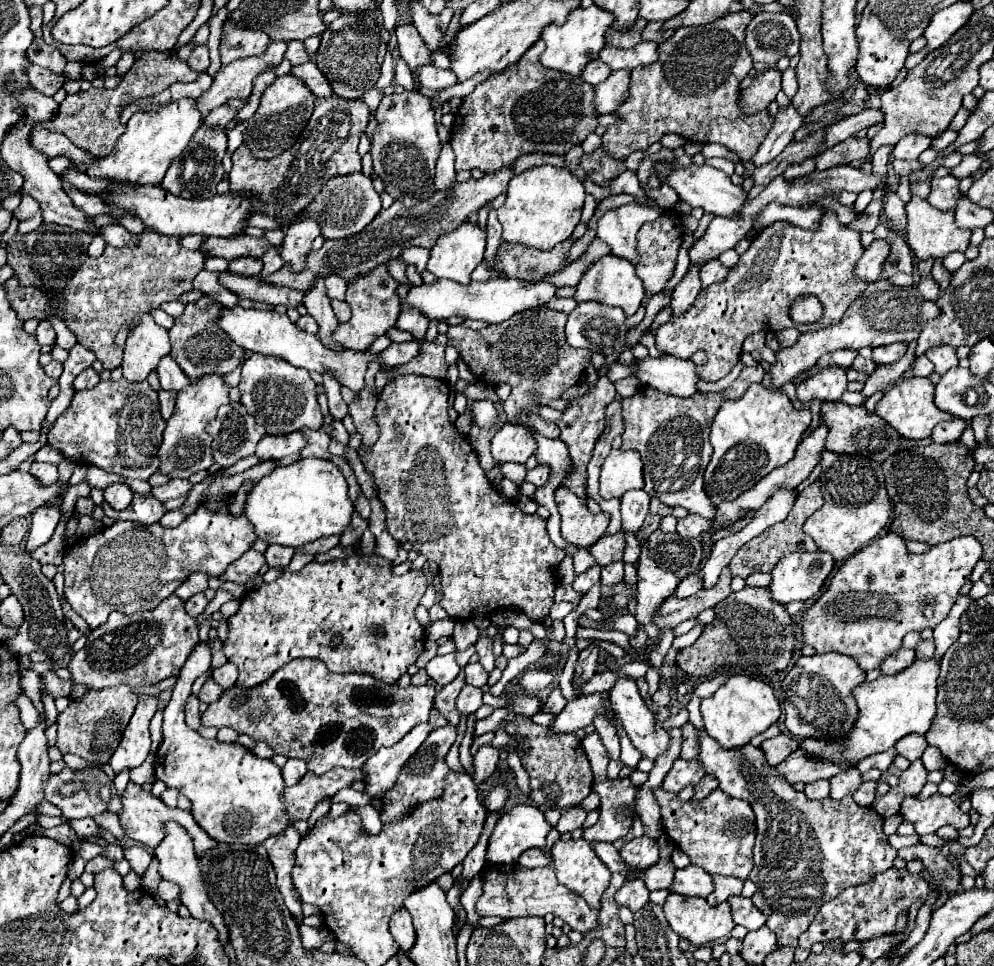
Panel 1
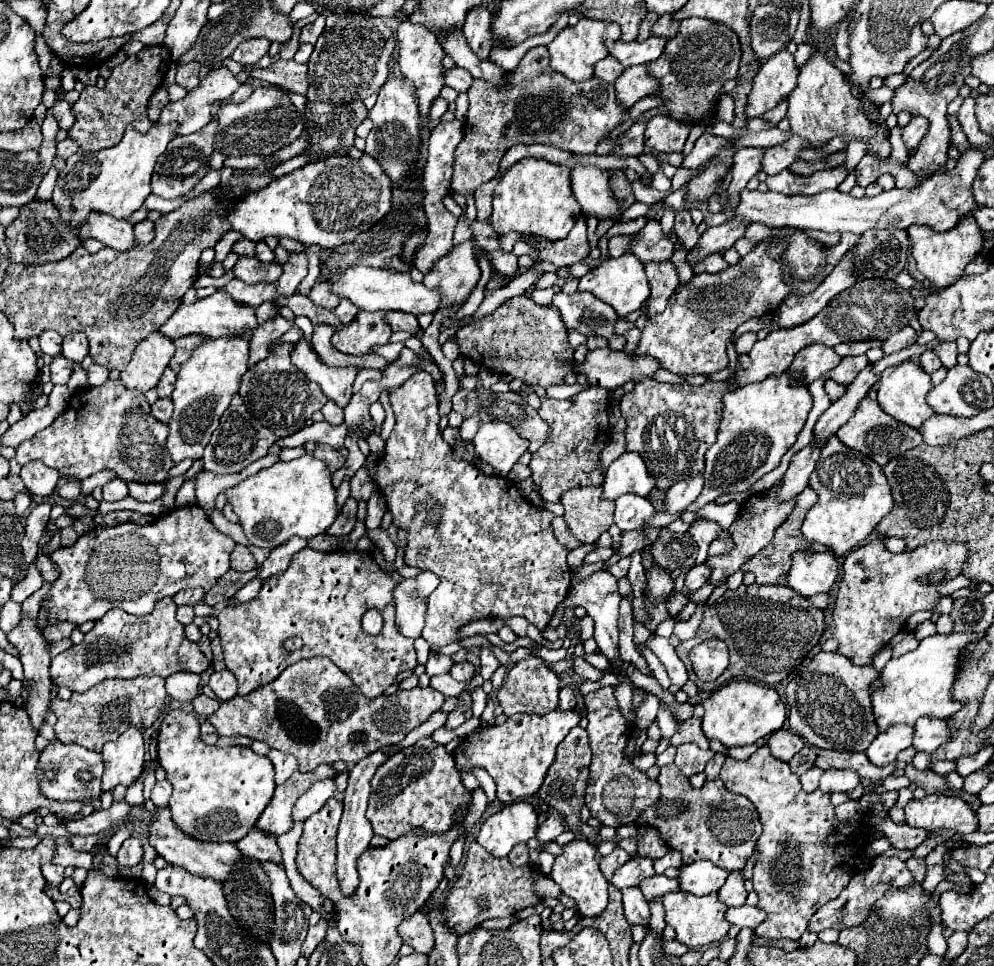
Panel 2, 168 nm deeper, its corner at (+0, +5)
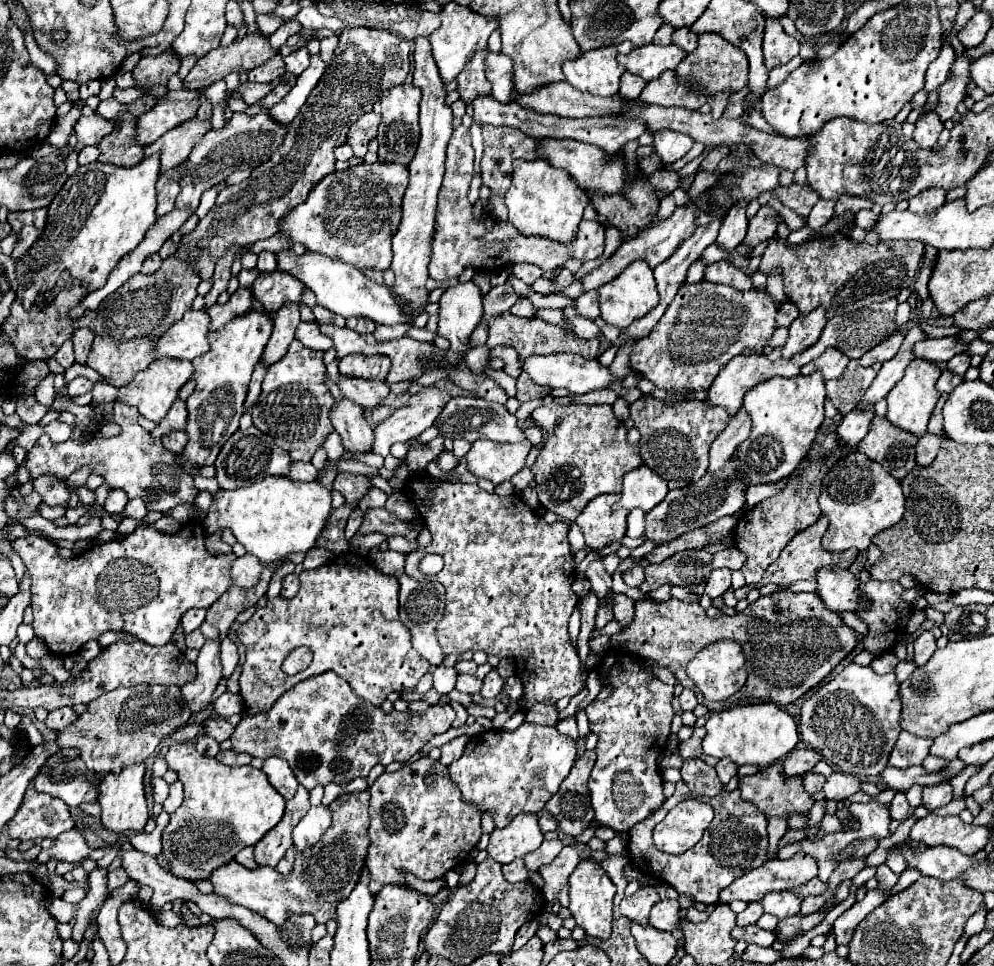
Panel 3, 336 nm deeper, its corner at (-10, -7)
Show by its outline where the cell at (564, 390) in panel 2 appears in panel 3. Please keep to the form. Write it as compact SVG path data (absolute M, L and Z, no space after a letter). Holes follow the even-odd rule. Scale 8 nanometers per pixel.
M543 398L530 400L522 403L520 408L516 412L516 418L519 420L527 419L528 415L531 415L534 409L543 405Z

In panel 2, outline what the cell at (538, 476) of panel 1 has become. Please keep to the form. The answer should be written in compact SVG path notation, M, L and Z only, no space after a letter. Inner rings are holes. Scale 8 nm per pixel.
M588 387L564 401L542 399L538 415L550 425L550 433L546 443L532 453L530 469L534 485L544 501L556 503L568 489L604 483L600 453L608 443L608 395L610 391L604 391L602 387Z

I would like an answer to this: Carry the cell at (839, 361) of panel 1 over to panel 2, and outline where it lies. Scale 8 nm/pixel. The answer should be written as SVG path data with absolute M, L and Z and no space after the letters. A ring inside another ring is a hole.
M856 341L856 343L842 343L842 345L834 347L834 349L836 349L836 353L840 353L842 357L846 357L846 355L862 355L862 353L866 353L868 349L880 347L880 345L882 345L882 341Z

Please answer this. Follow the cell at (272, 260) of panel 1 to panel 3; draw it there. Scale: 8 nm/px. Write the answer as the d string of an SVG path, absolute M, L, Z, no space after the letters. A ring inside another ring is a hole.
M262 251L258 255L258 267L256 267L260 273L266 273L266 271L274 271L278 269L278 261L276 261L276 255L270 253L270 251Z

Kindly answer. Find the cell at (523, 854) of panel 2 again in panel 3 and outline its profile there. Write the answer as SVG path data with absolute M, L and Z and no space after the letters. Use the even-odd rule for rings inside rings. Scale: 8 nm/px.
M514 859L510 865L502 865L502 873L504 873L506 881L510 881L510 883L528 881L528 875L530 875L530 871L524 865L524 859Z

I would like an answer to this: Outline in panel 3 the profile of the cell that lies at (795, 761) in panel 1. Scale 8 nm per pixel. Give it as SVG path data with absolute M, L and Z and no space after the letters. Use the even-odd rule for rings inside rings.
M922 765L908 767L908 769L886 767L886 771L882 771L882 775L878 775L878 781L886 789L908 791L914 783L920 783L920 785L936 785L936 783L942 781L942 775L940 773L928 773Z

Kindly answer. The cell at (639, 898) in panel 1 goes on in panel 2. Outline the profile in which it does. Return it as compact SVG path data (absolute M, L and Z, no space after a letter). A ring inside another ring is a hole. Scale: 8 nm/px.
M630 887L628 891L622 891L624 895L624 917L630 925L642 925L646 927L650 921L650 909L648 901L644 899L642 891L638 887Z

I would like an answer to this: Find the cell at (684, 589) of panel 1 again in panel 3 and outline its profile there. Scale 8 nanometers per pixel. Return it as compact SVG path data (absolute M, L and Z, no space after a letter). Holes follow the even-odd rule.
M714 569L704 593L708 597L720 597L726 589L730 589L730 569Z

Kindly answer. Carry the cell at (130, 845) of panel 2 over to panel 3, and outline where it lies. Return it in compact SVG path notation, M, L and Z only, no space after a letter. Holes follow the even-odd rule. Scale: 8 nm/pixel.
M122 867L114 869L108 873L108 891L114 891L116 887L122 887L122 883L128 883L130 877L126 877L126 871L122 871Z

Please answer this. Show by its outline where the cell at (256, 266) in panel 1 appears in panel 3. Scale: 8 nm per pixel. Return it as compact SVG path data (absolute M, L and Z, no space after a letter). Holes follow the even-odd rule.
M282 271L260 273L252 285L254 297L264 305L268 313L276 313L284 303L300 303L302 283L292 275L282 275Z

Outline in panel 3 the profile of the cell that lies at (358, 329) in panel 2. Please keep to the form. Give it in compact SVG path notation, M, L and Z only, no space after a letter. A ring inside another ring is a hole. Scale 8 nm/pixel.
M348 355L338 363L342 375L364 377L364 379L386 379L390 359L384 355Z

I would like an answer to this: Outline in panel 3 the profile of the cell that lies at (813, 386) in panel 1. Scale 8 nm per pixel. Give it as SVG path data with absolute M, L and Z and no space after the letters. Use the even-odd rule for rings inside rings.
M830 347L830 349L828 349L826 353L822 353L818 359L810 361L808 365L804 365L804 367L802 367L802 375L810 375L810 373L814 373L814 371L820 371L820 373L824 375L824 381L828 381L828 379L838 379L838 377L844 373L848 361L850 361L850 359L848 359L846 355L842 355L838 349Z

